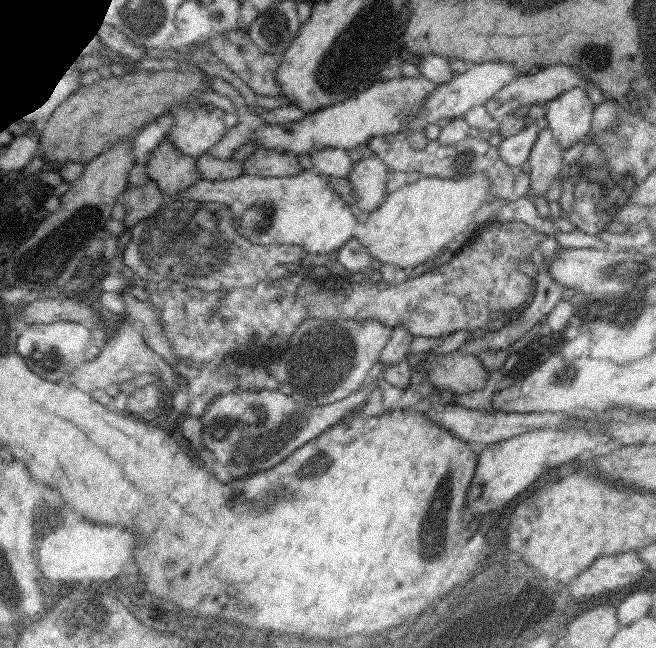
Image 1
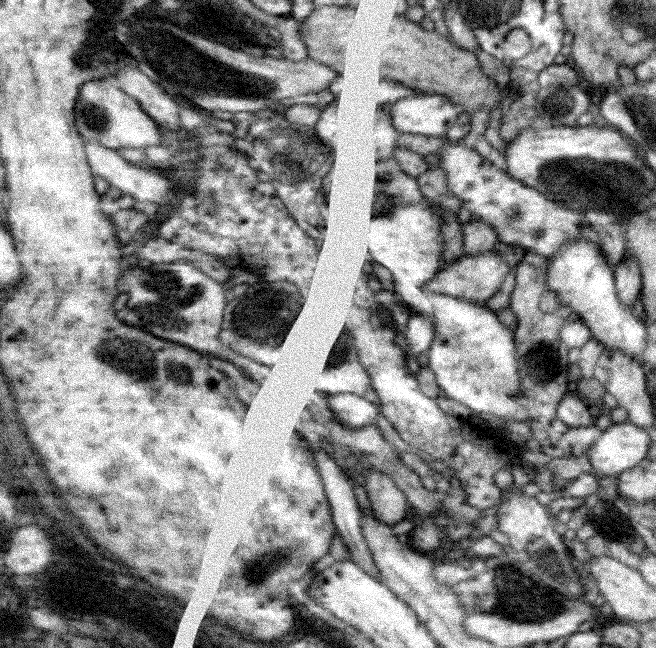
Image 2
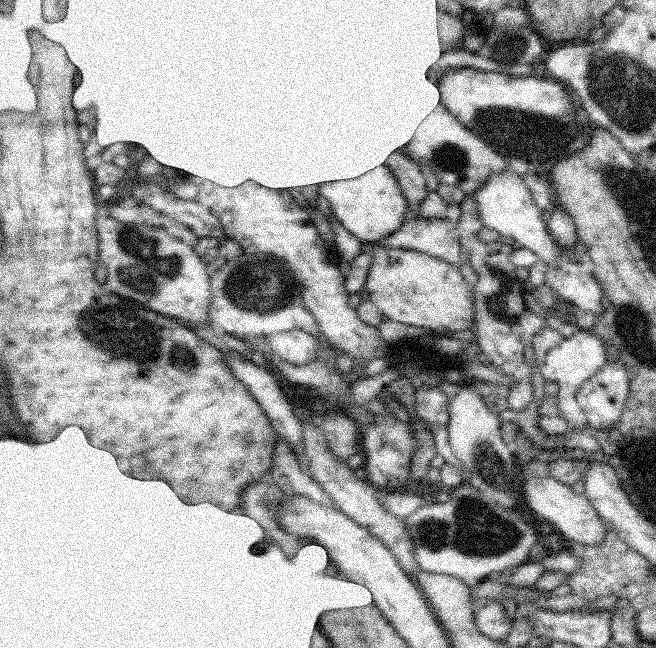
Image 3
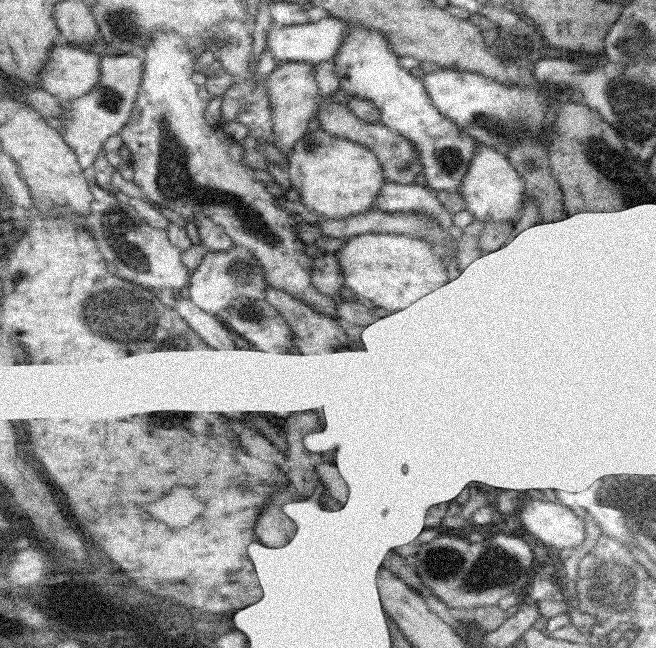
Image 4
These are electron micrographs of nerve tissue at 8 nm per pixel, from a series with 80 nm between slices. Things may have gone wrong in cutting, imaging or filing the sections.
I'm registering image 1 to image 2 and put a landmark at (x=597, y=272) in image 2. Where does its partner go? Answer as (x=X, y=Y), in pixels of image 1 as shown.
(x=421, y=98)

